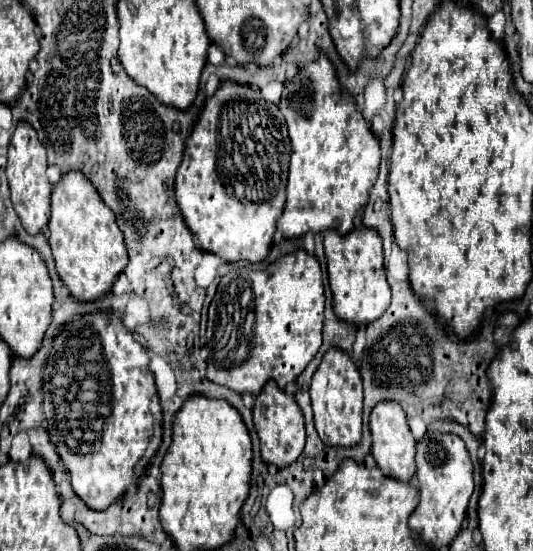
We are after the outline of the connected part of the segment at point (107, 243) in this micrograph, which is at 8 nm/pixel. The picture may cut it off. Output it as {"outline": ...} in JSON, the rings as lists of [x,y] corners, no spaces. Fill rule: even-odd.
{"outline":[[[69,172],[61,178],[61,182],[53,188],[51,194],[51,220],[49,220],[49,244],[53,250],[53,258],[57,264],[57,272],[63,280],[63,284],[69,288],[71,296],[79,302],[93,302],[103,298],[111,292],[115,278],[119,272],[125,270],[129,256],[125,250],[123,234],[115,222],[113,212],[99,200],[99,192],[95,192],[95,186],[81,174],[81,172]]]}

